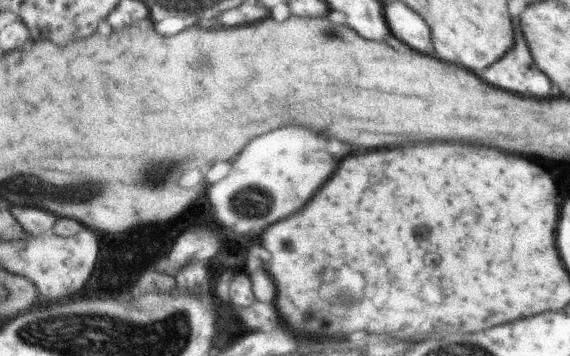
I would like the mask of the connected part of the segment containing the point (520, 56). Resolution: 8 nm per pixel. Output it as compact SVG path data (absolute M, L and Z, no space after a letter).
M511 16L511 20L517 42L501 59L480 71L478 76L492 87L524 97L546 99L551 94L552 84L534 65L527 43L521 36L518 16Z

